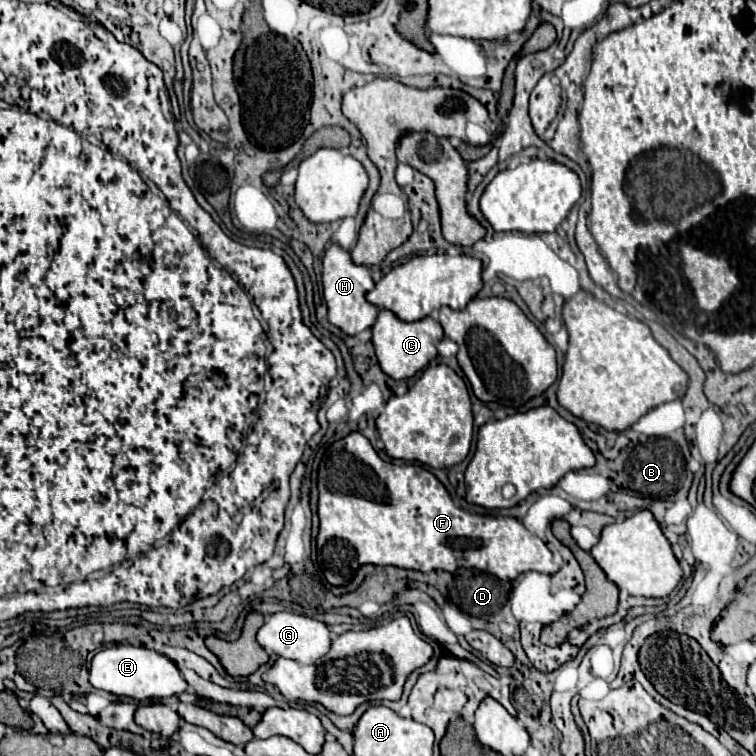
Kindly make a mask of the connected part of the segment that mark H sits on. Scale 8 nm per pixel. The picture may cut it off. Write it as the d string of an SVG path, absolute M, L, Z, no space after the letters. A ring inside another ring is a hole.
M338 244L330 246L324 254L324 270L322 270L322 284L324 284L324 300L328 306L328 322L338 326L348 336L356 336L362 330L370 328L376 322L378 308L366 302L366 292L374 288L370 268L368 266L356 266L350 258L348 250L342 250Z

